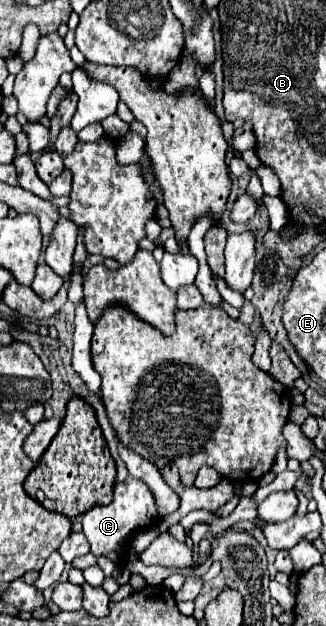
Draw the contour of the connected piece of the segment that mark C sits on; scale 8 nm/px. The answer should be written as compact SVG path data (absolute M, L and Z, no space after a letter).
M127 476L123 482L115 484L113 502L109 506L95 506L87 514L81 516L83 534L87 536L91 544L91 552L95 556L107 556L115 564L123 564L123 556L127 552L127 538L143 528L153 526L159 520L155 498L151 494L151 488L147 488L145 482L139 482L139 478Z

